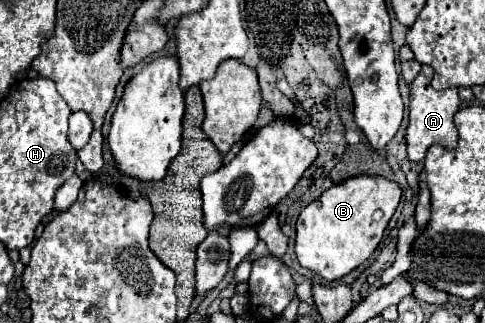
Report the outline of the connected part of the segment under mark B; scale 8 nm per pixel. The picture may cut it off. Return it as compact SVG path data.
M352 176L308 204L296 222L296 258L326 280L338 280L370 258L400 202L400 186L384 176Z

